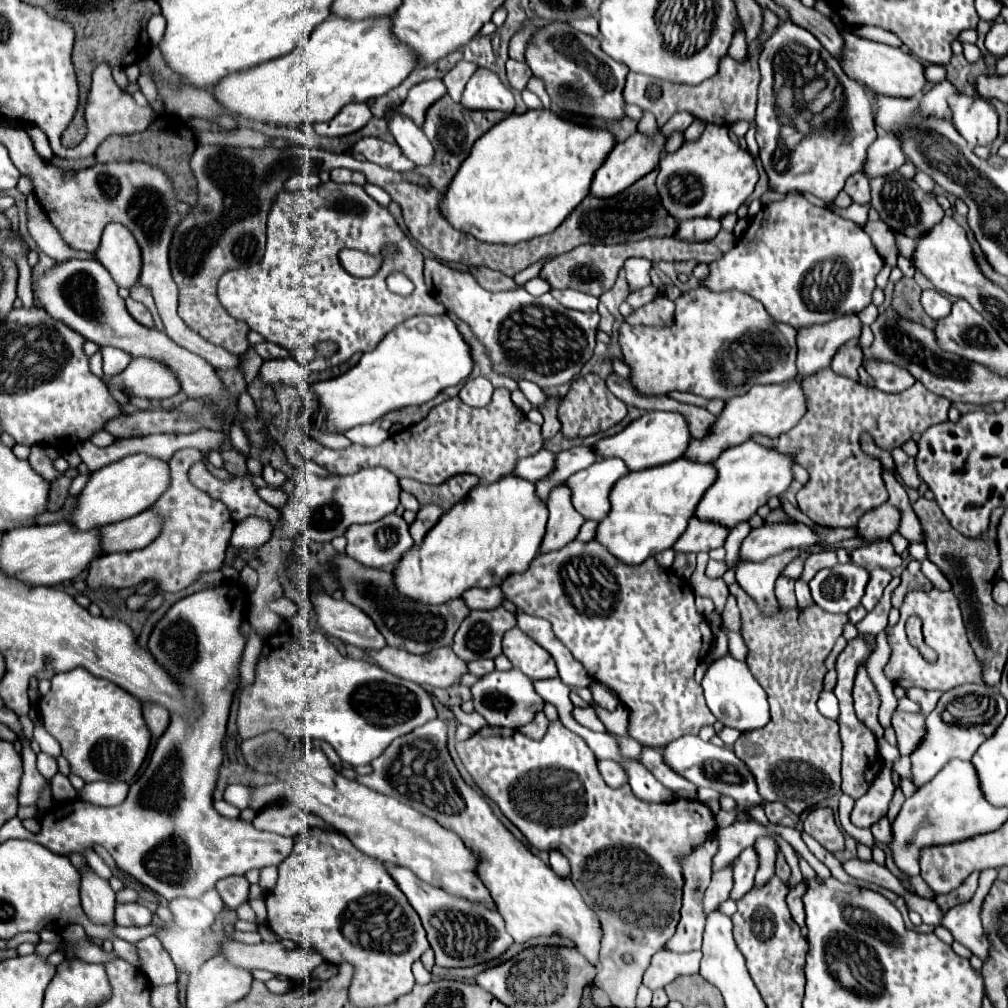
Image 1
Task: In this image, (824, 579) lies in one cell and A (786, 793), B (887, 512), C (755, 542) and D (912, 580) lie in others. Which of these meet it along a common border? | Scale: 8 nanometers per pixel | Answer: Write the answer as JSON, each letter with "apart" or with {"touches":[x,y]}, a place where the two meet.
{"A":{"touches":[828,611]},"B":"apart","C":"apart","D":"apart"}

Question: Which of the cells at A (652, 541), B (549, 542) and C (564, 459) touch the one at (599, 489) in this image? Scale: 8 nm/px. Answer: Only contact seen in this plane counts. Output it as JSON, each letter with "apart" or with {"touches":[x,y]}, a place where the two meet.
{"A":{"touches":[610,493]},"B":{"touches":[573,504]},"C":{"touches":[582,469]}}

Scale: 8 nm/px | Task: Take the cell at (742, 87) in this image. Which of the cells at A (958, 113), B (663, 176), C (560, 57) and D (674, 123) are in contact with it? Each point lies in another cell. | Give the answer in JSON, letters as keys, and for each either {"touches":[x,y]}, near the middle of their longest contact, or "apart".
{"A":"apart","B":{"touches":[717,124]},"C":{"touches":[624,87]},"D":{"touches":[676,113]}}

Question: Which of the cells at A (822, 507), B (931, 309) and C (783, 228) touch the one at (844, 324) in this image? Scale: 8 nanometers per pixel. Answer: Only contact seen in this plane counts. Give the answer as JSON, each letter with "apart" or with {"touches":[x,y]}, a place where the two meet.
{"A":{"touches":[815,372]},"B":"apart","C":{"touches":[827,321]}}

